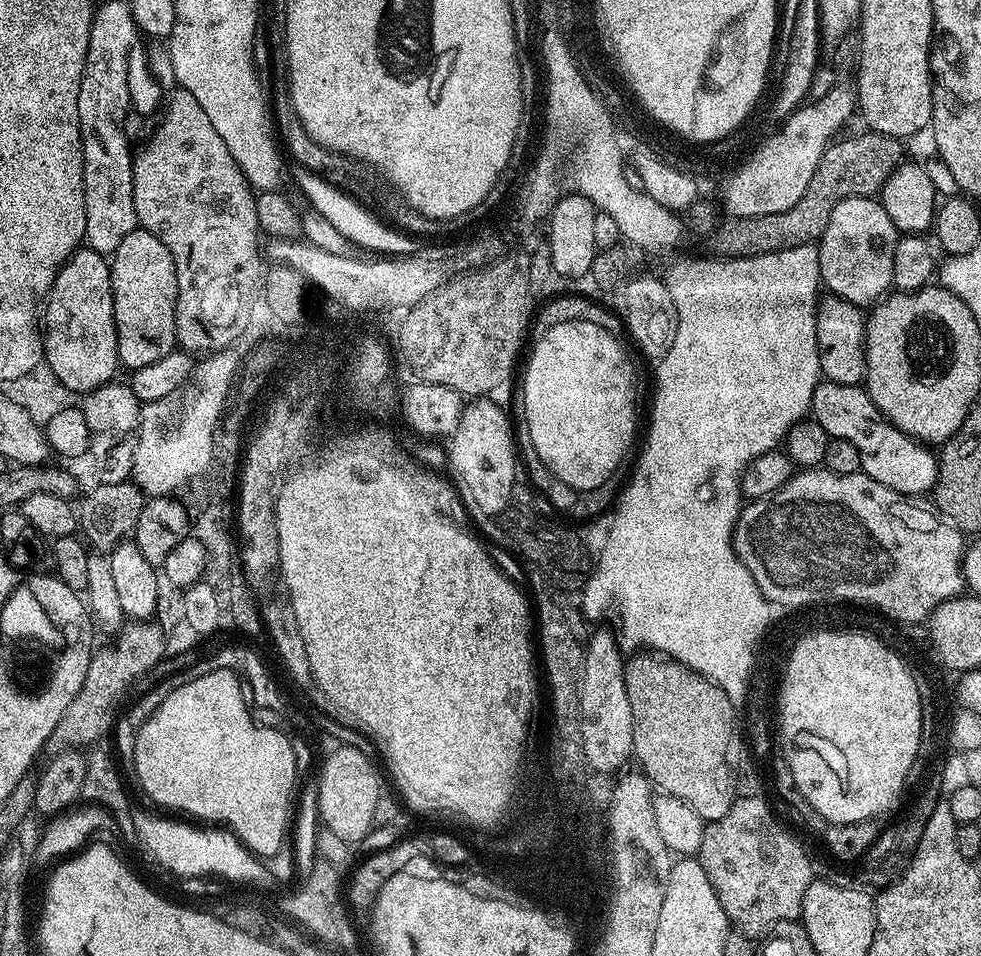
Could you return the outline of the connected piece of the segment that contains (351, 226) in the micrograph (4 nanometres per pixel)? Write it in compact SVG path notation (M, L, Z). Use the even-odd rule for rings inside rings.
M297 167L296 184L304 191L306 199L312 203L312 208L337 232L345 236L352 244L360 248L369 248L372 254L395 254L406 256L417 251L417 241L411 235L405 234L395 227L389 226L381 220L375 212L356 201L353 196L343 192L341 188L335 188L330 182L326 182L318 174L307 172L305 168Z

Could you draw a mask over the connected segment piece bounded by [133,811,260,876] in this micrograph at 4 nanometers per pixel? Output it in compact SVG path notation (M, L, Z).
M137 811L133 818L135 839L167 871L171 867L182 872L236 872L236 876L260 876L260 868L240 852L240 839L228 830L211 832L211 827L195 828L192 824L171 824L160 816Z

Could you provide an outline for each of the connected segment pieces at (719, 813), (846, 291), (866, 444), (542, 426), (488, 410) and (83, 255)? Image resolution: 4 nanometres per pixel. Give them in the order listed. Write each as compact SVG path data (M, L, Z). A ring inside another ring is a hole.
M637 652L637 656L629 655L624 665L634 722L635 763L640 763L639 771L661 793L686 802L705 822L720 820L738 796L738 779L731 773L734 754L739 752L729 707L732 701L691 672L671 664L667 656Z
M851 196L830 214L826 230L820 235L820 278L823 287L831 295L841 296L857 306L872 306L893 287L894 250L898 229L890 222L879 199L870 196ZM888 288L888 289L887 289Z
M821 379L814 390L810 416L829 438L846 438L858 449L860 471L874 478L874 482L882 482L882 486L890 486L890 490L909 498L920 498L923 492L935 489L938 460L933 449L895 428L874 406L867 388Z
M562 322L559 326L548 326L543 329L540 341L532 348L528 356L528 365L524 368L524 416L522 422L530 430L530 442L534 442L534 450L538 450L538 458L542 458L544 465L549 468L566 486L576 489L577 493L593 490L601 486L621 467L620 459L628 452L632 439L636 436L636 376L632 373L632 364L624 353L624 348L617 337L610 335L602 326L594 326L594 322Z
M476 398L472 404L463 409L460 414L459 429L452 433L446 444L447 463L450 471L456 475L456 484L464 491L464 500L477 508L481 516L497 515L509 506L513 499L512 487L516 484L516 464L518 468L518 445L514 439L514 428L508 425L508 416L496 404L491 404L491 399Z
M81 246L73 252L54 278L42 308L42 339L44 342L43 363L69 393L87 394L109 383L120 364L116 341L114 318L114 294L112 293L112 270L109 261L93 248Z

